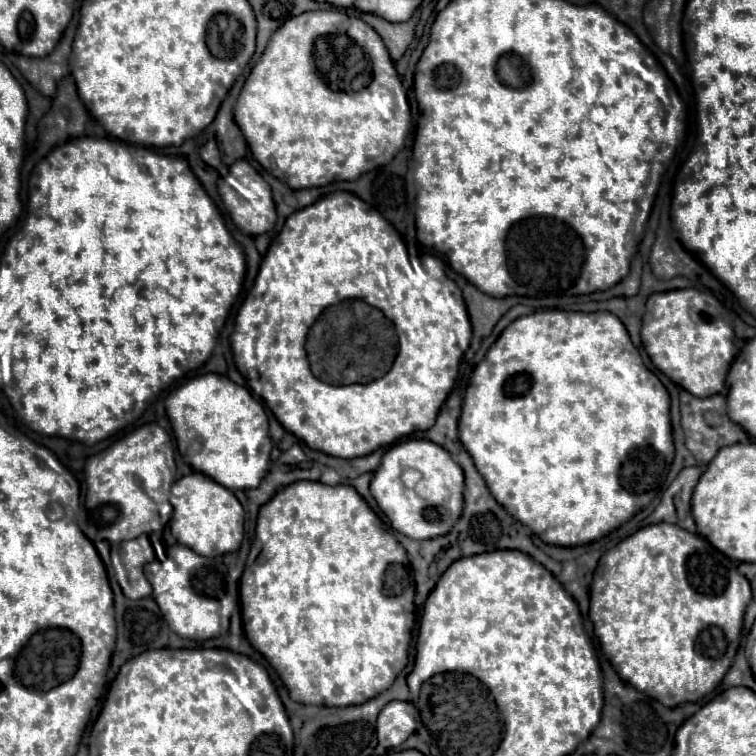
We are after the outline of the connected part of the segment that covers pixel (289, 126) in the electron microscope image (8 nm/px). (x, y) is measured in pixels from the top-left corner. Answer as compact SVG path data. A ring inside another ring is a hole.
M309 11L291 17L273 33L261 59L251 69L233 113L253 157L267 173L291 189L323 187L331 181L353 181L393 161L405 137L415 131L410 130L413 121L407 91L373 27L343 11Z

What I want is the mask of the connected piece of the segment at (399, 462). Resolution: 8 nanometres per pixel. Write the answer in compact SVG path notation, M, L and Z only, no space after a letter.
M409 439L389 447L381 459L381 467L375 471L371 481L371 495L375 497L381 511L389 517L391 527L411 539L433 539L451 531L463 511L463 483L455 479L455 489L447 499L427 497L419 499L413 491L413 501L409 499L409 489L405 487L401 475L407 469L415 469L421 475L463 475L463 469L451 459L451 455L437 443L427 439Z

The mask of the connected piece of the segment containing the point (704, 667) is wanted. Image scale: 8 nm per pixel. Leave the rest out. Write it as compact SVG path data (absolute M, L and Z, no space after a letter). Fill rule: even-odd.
M655 523L655 525L647 525L647 527L639 529L631 537L623 539L617 547L613 547L611 551L607 551L601 557L595 569L590 589L589 617L593 621L595 635L601 643L603 653L607 655L607 659L611 661L615 671L621 675L621 679L627 681L629 685L633 685L635 689L649 693L649 697L661 701L663 705L677 707L683 701L699 701L701 697L711 693L717 687L717 683L723 679L723 675L727 673L727 669L729 669L729 665L737 653L741 625L743 625L743 613L745 613L745 607L749 601L751 601L751 587L749 587L749 581L737 571L737 561L731 561L723 553L715 551L703 537L689 533L689 531L681 529L679 525Z

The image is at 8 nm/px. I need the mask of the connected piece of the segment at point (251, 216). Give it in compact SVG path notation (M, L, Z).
M241 159L229 167L229 175L219 181L219 195L223 199L225 209L231 213L233 223L243 233L257 237L257 235L273 229L273 225L277 221L277 213L275 213L275 203L271 197L271 187L247 161Z

